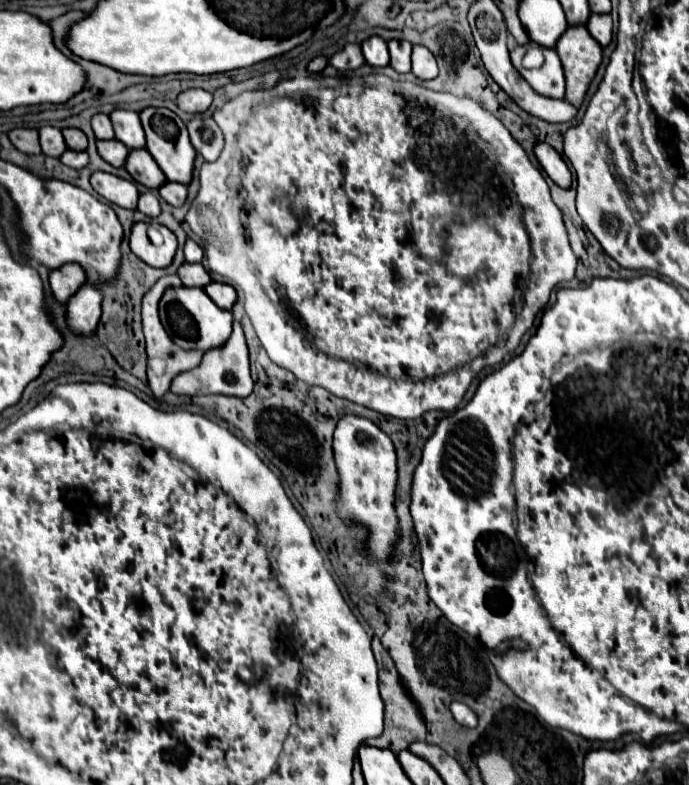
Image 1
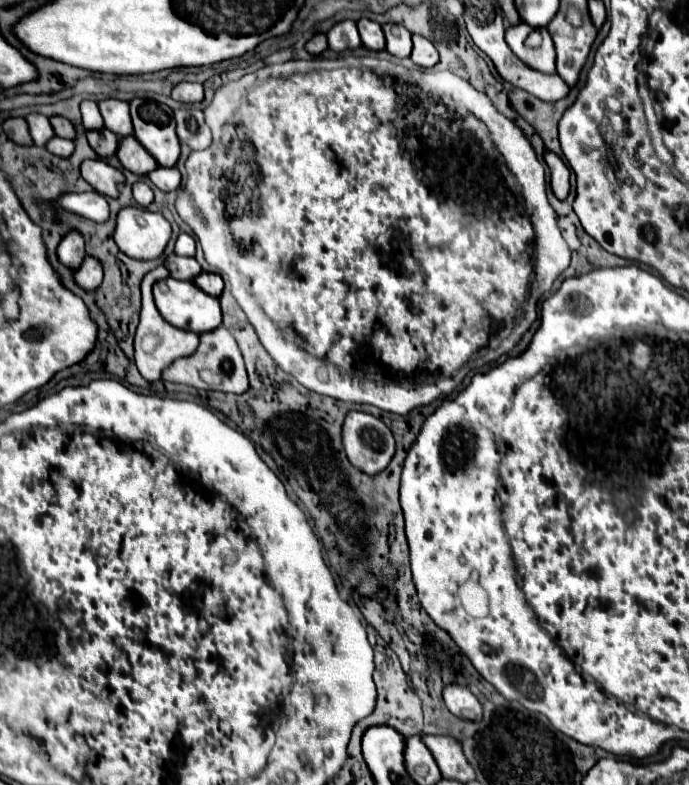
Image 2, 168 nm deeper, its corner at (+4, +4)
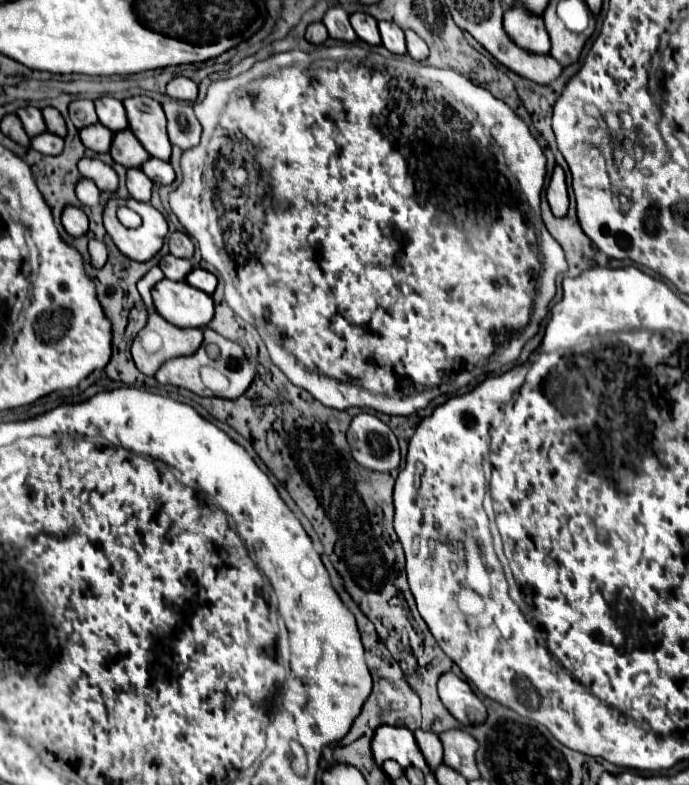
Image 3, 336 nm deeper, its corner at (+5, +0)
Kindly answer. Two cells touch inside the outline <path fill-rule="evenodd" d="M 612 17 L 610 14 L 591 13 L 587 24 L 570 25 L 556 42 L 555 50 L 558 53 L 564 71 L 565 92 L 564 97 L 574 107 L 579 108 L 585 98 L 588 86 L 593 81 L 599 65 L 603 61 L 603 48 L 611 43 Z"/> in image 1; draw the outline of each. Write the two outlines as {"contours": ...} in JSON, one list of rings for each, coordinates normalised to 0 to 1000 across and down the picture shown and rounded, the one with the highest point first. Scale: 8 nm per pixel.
{"contours":[[[[858,17],[856,22],[853,22],[853,28],[851,31],[851,36],[853,36],[853,41],[866,55],[871,55],[874,61],[881,60],[884,55],[887,55],[888,50],[888,22],[885,18],[864,18]]],[[[824,31],[806,64],[819,90],[819,124],[840,138],[875,78],[875,61],[856,45],[851,31]]]]}

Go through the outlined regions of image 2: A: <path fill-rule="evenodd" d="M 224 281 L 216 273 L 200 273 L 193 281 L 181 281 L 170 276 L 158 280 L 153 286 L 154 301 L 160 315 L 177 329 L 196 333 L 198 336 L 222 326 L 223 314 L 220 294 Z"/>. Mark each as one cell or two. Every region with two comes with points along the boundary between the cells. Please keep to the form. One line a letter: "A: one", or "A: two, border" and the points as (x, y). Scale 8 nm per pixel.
A: two, border (192, 282), (205, 292), (218, 298)

